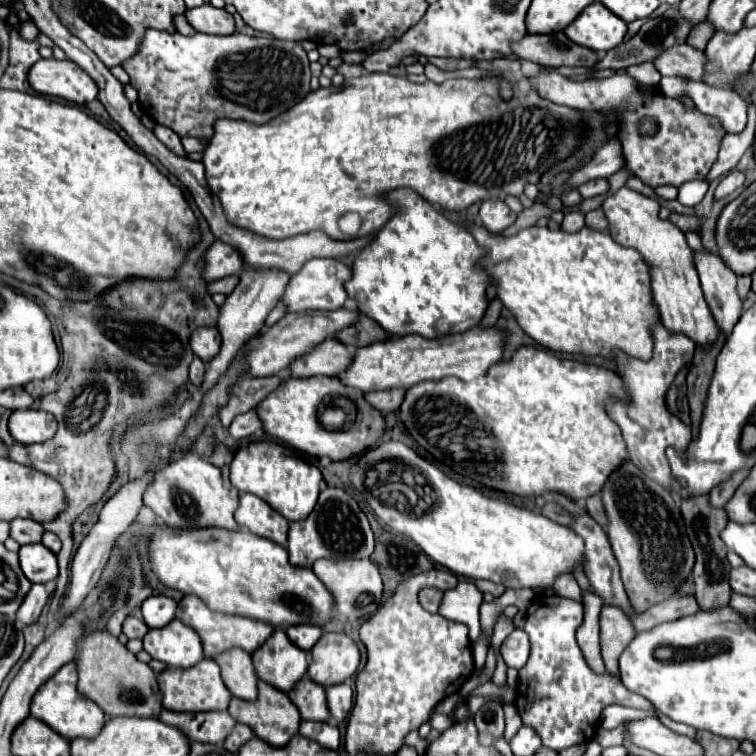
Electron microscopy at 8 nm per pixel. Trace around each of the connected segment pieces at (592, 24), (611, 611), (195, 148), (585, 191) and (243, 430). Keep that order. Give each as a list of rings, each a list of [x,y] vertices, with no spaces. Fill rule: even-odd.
[[[601,2],[589,4],[567,28],[565,34],[575,44],[581,44],[599,54],[615,48],[627,32],[627,22],[607,10]]]
[[[617,606],[601,608],[601,656],[611,674],[619,674],[617,658],[633,640],[635,628]]]
[[[181,138],[181,142],[187,152],[203,152],[208,141],[205,138]]]
[[[597,178],[597,180],[591,180],[591,182],[585,182],[583,186],[577,188],[579,194],[583,198],[593,198],[593,196],[599,196],[599,194],[605,194],[609,190],[609,182],[605,178]]]
[[[253,410],[245,412],[245,414],[239,414],[231,426],[229,426],[229,434],[235,438],[235,440],[241,440],[241,438],[247,438],[247,436],[253,436],[257,430],[261,430],[261,420],[257,418],[257,414]]]

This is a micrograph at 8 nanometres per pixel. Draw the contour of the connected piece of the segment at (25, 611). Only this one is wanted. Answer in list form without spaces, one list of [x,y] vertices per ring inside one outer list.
[[[33,584],[31,590],[29,590],[29,594],[27,594],[27,598],[23,600],[23,604],[21,604],[19,612],[17,612],[19,620],[21,620],[23,624],[35,622],[35,620],[39,618],[41,610],[43,610],[43,606],[47,604],[47,600],[49,600],[47,586],[45,586],[45,584]]]

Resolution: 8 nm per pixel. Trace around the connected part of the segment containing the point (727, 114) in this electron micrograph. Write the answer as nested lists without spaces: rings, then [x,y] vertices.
[[[661,78],[659,88],[669,98],[689,94],[689,98],[695,102],[695,108],[707,116],[717,118],[725,132],[739,134],[747,124],[747,102],[733,90],[713,90],[703,86],[701,82],[681,82],[679,78]]]

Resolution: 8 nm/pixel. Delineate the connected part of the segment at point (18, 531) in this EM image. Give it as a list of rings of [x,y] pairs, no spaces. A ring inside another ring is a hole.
[[[15,518],[11,524],[11,538],[19,544],[33,544],[41,542],[41,534],[45,532],[43,526],[31,518]]]

